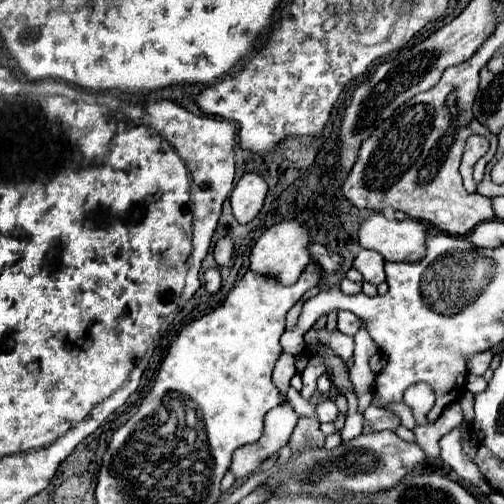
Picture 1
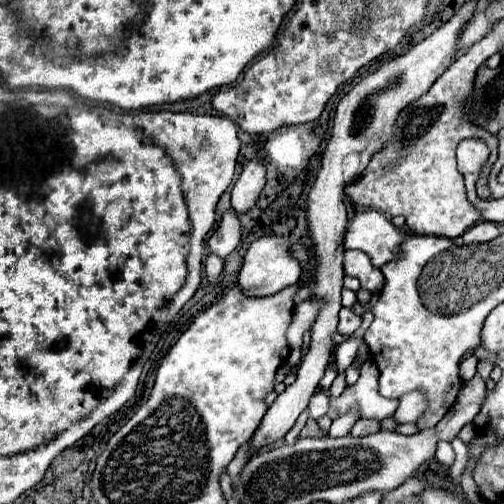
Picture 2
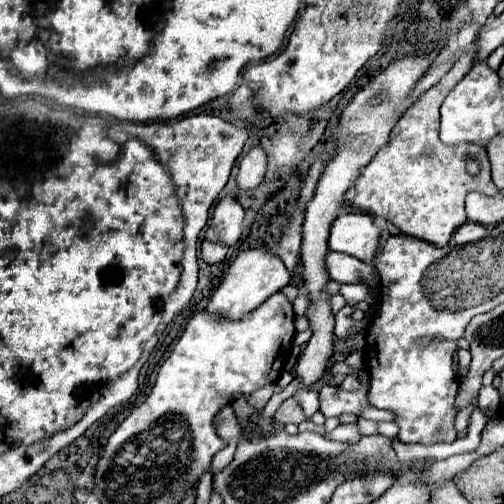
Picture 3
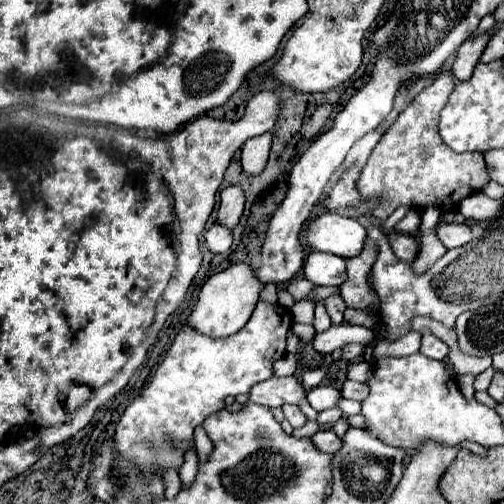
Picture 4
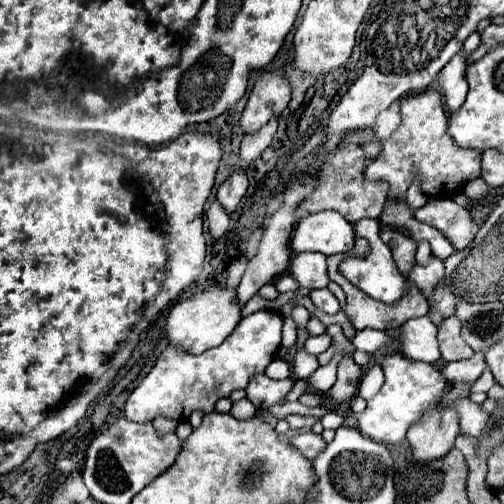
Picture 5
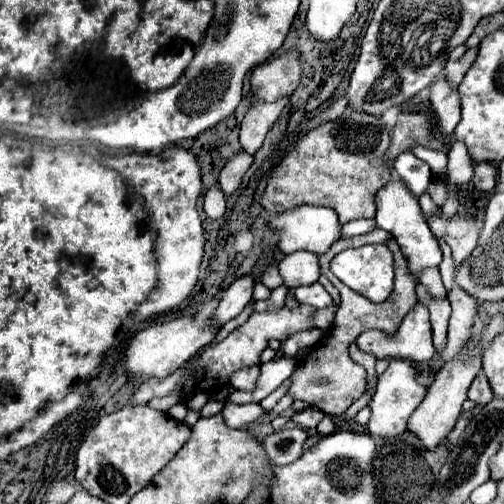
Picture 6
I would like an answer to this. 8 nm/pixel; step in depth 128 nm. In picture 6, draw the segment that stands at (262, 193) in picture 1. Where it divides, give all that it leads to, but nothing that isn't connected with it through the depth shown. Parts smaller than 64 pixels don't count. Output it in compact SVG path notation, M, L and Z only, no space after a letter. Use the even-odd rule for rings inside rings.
M288 96L278 98L276 102L252 100L242 124L240 124L240 144L248 154L254 154L262 142L266 132L272 128L276 118L280 116L282 108L288 104Z

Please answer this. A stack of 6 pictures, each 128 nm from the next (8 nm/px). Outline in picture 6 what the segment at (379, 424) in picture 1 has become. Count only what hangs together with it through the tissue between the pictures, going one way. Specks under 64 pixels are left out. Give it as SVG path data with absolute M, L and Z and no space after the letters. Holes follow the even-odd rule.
M284 428L262 438L262 446L266 448L270 464L280 466L290 464L302 456L302 444L306 438L306 430L302 428Z

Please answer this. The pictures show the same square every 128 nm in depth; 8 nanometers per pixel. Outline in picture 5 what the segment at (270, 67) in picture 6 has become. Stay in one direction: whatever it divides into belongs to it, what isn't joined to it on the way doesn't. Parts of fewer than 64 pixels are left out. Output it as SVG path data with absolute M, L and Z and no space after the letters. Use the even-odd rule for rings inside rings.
M260 72L240 120L244 132L260 130L270 116L280 114L288 106L290 96L292 86L284 76L276 72Z

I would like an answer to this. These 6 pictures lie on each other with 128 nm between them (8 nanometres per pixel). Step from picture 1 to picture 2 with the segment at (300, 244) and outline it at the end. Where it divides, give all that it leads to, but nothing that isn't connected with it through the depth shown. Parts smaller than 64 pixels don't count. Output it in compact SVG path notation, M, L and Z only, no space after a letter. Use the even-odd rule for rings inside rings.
M262 236L258 240L254 240L244 256L242 262L242 270L238 276L238 288L252 298L258 296L272 296L274 292L280 292L286 286L292 286L298 282L302 270L298 260L294 260L290 256L290 242L280 238L280 236Z

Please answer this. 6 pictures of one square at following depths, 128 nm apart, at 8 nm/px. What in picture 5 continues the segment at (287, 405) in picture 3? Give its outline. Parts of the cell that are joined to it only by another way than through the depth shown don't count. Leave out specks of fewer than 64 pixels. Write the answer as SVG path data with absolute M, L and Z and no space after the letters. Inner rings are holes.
M288 416L288 424L290 424L290 428L310 428L314 422L316 422L318 418L314 418L314 416Z

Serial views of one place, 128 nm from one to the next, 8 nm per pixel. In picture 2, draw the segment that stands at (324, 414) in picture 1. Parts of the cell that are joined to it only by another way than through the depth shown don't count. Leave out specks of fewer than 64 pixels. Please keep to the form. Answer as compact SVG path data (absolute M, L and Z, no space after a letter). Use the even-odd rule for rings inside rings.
M318 392L310 398L310 404L308 404L308 412L310 412L310 418L320 418L324 416L328 410L328 396L324 392Z

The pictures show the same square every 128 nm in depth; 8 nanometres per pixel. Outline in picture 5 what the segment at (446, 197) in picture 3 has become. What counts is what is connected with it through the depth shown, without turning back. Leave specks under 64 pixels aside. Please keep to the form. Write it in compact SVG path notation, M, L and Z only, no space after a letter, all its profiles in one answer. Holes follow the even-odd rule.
M426 90L422 94L404 98L400 116L400 126L388 140L384 140L380 156L364 172L368 180L386 180L390 184L390 200L406 194L414 172L420 174L426 196L454 196L468 180L480 176L482 154L476 150L462 150L454 144L446 130L448 116L442 106L442 96L436 90ZM432 258L428 266L414 266L410 272L410 280L422 292L434 292L434 288L444 280L444 264L442 260Z

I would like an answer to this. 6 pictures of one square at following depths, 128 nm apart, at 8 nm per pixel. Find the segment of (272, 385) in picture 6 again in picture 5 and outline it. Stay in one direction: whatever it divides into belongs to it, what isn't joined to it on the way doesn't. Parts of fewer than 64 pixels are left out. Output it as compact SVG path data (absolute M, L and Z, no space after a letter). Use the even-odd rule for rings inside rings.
M272 360L266 368L266 374L272 380L286 380L286 378L290 378L290 366L284 360ZM242 398L242 400L232 404L230 414L240 418L240 420L248 420L248 418L252 418L256 414L256 406L248 398Z

